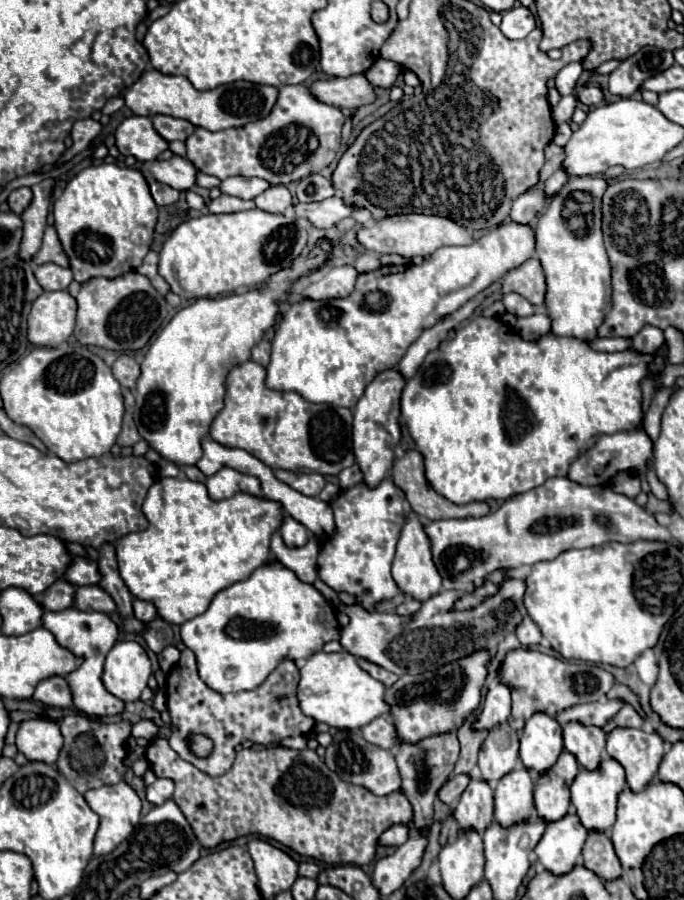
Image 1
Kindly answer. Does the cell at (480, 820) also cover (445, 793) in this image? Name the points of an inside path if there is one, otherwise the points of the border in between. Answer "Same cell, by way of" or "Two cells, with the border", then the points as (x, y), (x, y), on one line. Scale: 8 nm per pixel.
Two cells, with the border (452, 807), (456, 806), (456, 804), (459, 802), (461, 795), (465, 792), (465, 789), (467, 789), (472, 779)

